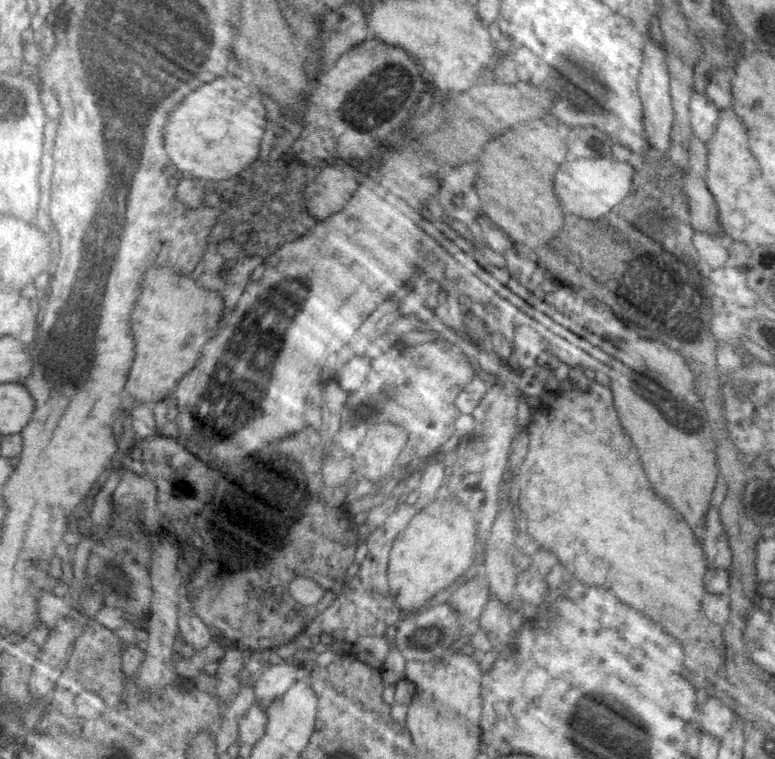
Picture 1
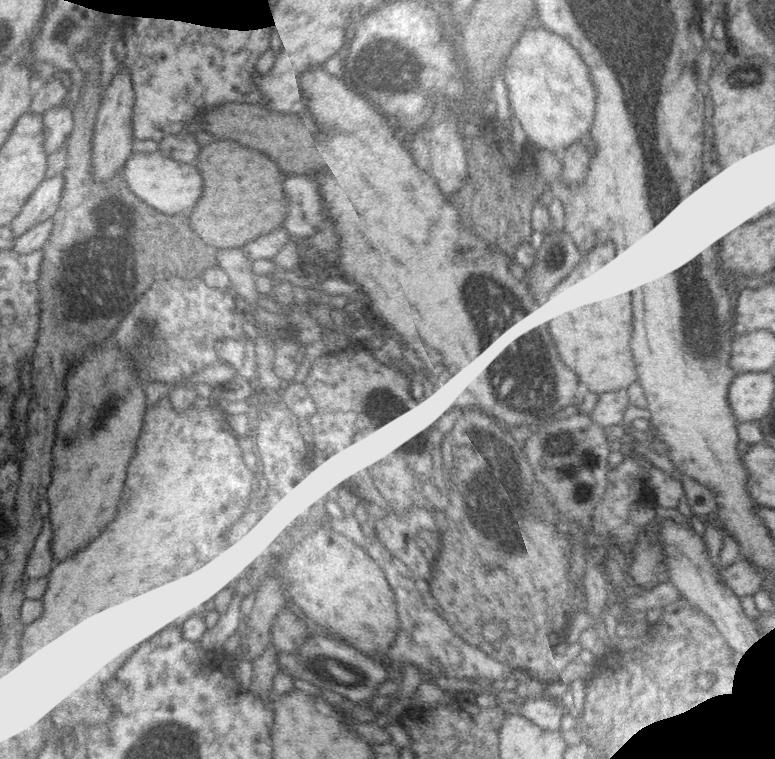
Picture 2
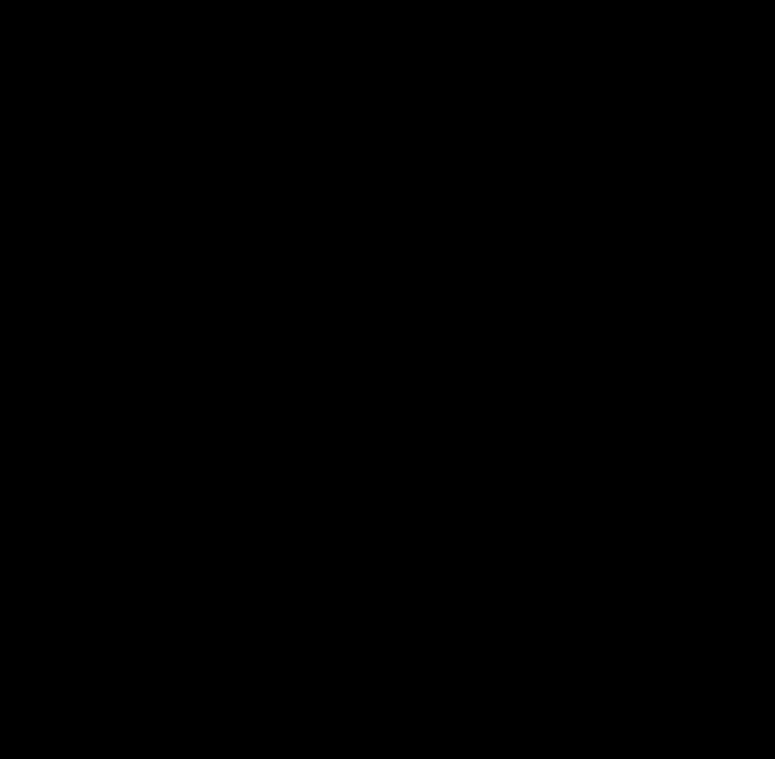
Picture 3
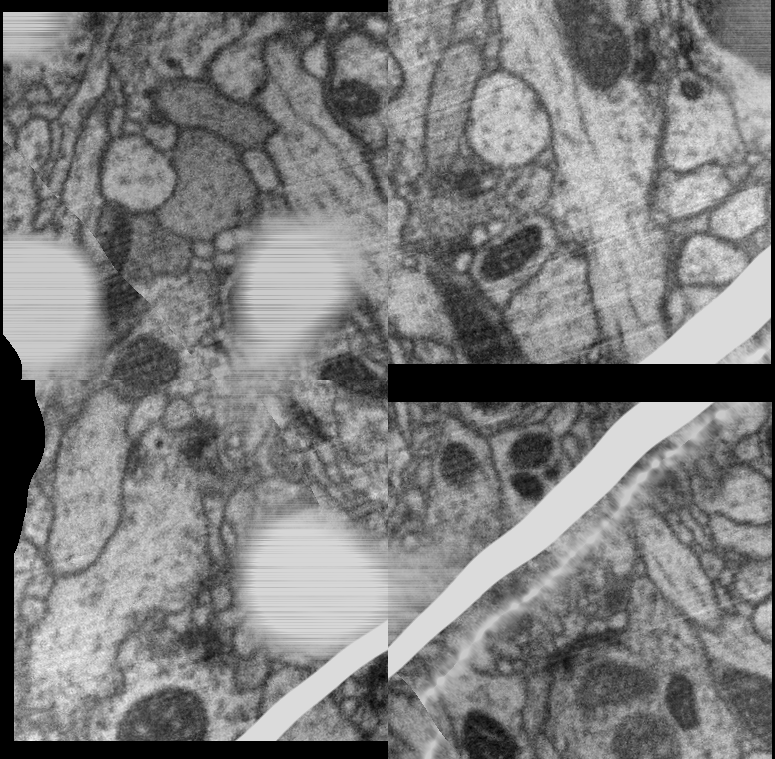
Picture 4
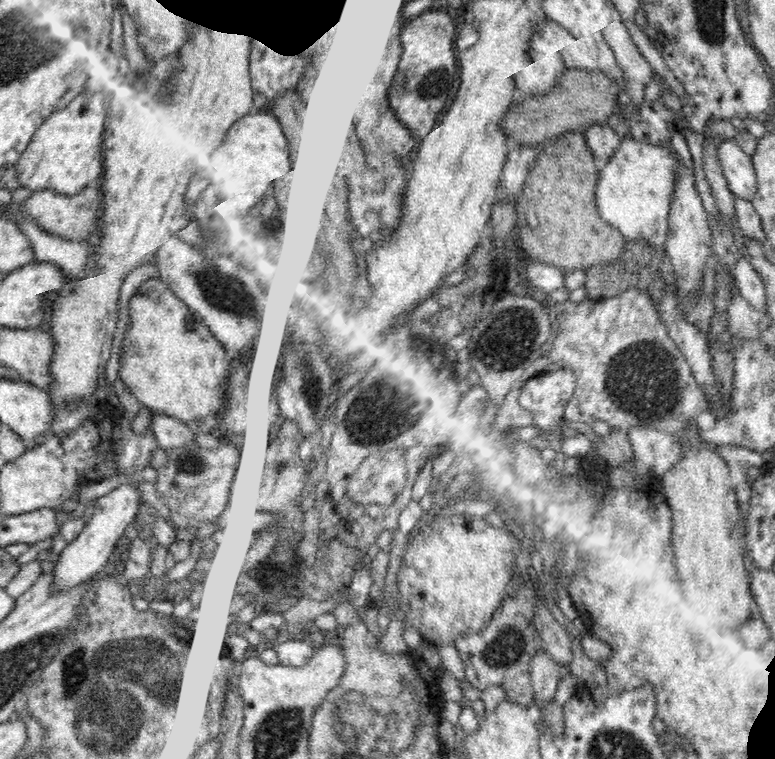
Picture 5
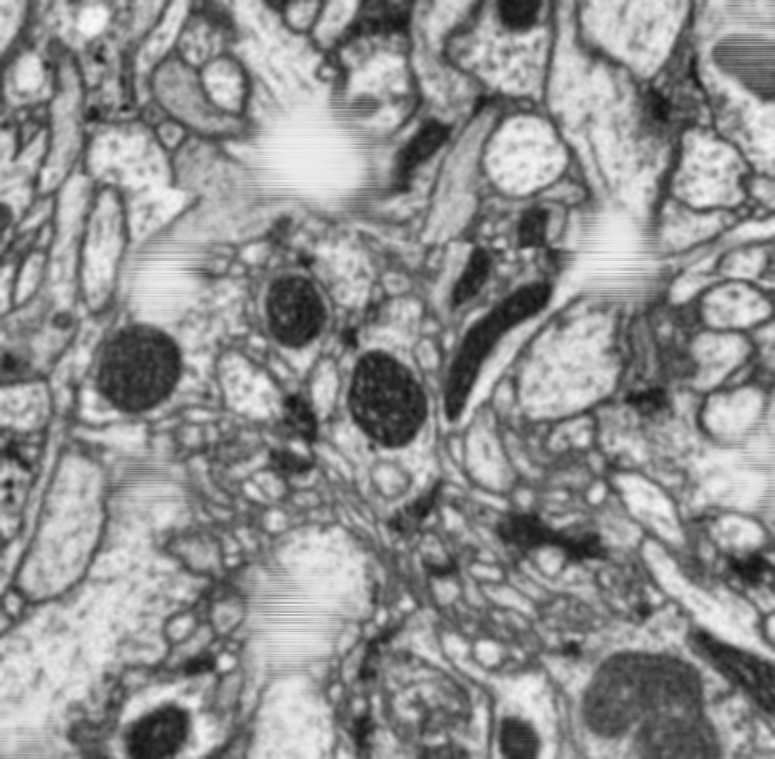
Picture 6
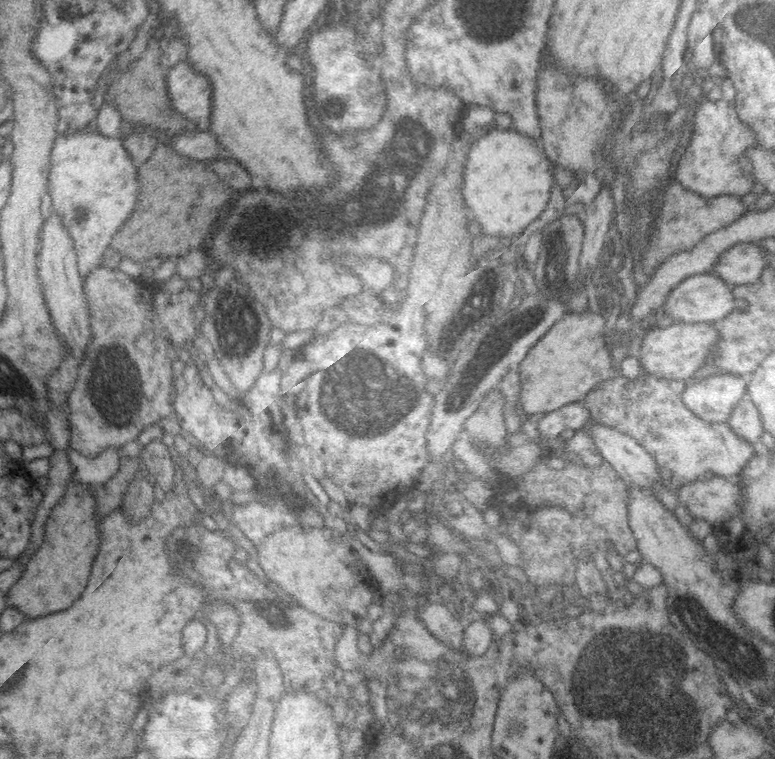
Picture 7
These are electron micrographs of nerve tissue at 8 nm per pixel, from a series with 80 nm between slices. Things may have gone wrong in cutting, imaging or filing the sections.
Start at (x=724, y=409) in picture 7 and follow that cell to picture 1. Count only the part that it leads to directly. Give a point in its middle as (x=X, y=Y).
(x=9, y=407)

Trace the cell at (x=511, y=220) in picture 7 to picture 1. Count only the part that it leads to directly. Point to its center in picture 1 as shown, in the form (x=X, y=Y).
(x=212, y=136)

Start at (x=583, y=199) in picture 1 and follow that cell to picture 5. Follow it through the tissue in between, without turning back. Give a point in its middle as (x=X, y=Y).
(x=633, y=194)

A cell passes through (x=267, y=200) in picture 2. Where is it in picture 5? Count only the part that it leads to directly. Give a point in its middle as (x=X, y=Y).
(x=558, y=218)

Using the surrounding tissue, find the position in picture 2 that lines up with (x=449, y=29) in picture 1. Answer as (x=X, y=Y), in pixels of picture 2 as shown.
(x=320, y=18)

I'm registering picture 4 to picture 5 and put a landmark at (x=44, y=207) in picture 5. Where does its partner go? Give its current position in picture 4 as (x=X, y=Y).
(x=699, y=184)

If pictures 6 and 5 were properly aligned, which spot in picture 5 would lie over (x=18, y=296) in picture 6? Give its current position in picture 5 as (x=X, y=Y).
(x=766, y=310)

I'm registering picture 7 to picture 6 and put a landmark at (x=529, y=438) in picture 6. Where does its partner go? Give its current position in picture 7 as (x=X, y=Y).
(x=539, y=419)

